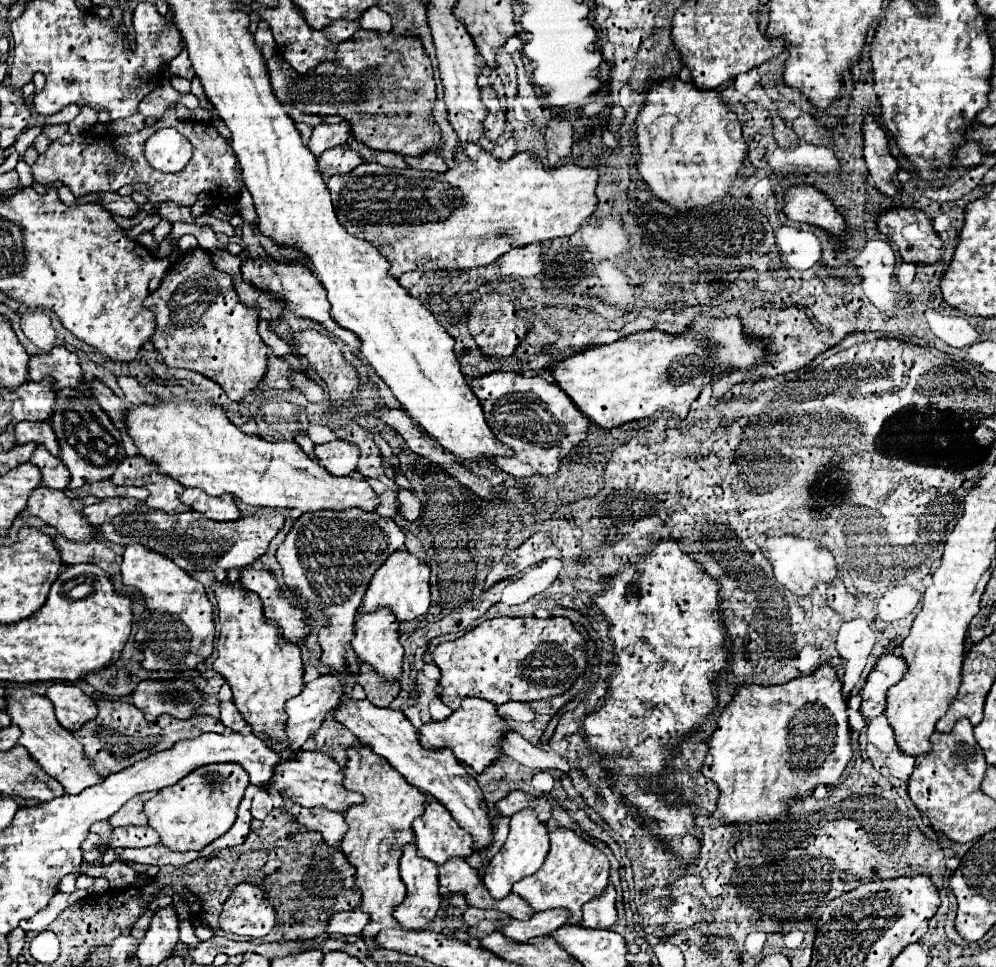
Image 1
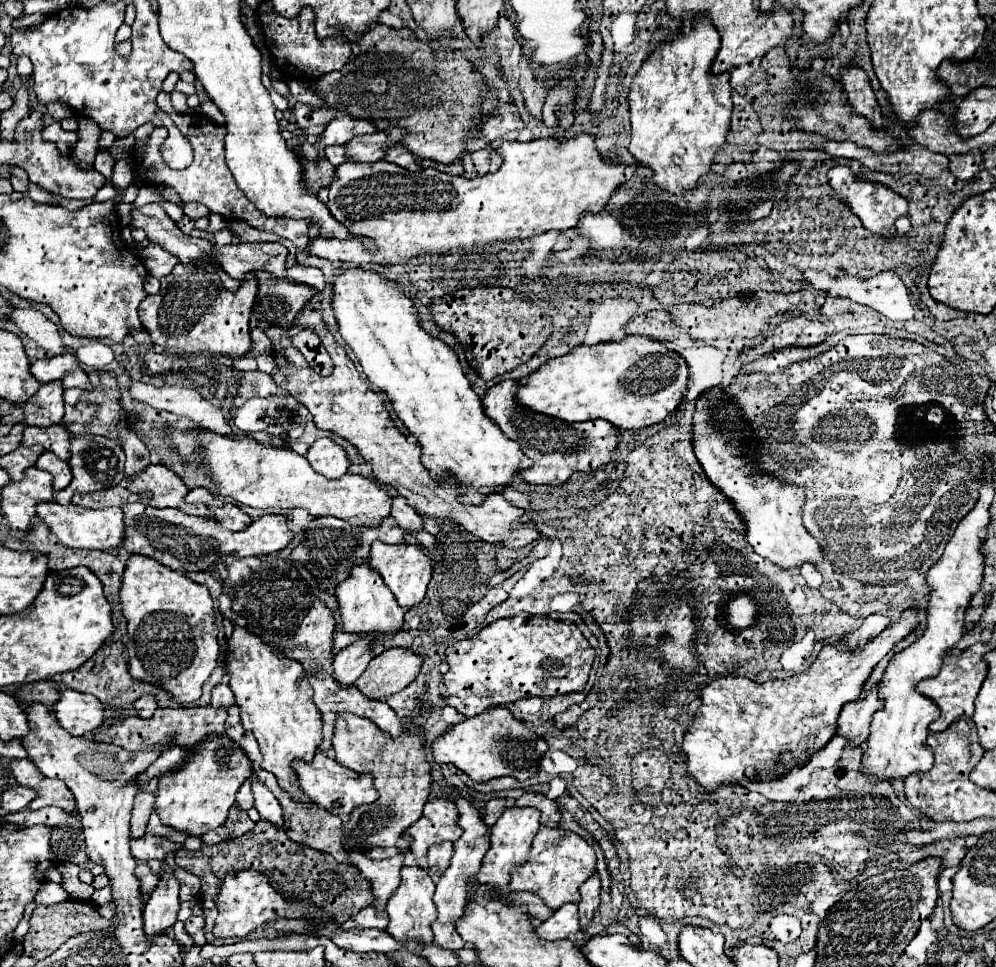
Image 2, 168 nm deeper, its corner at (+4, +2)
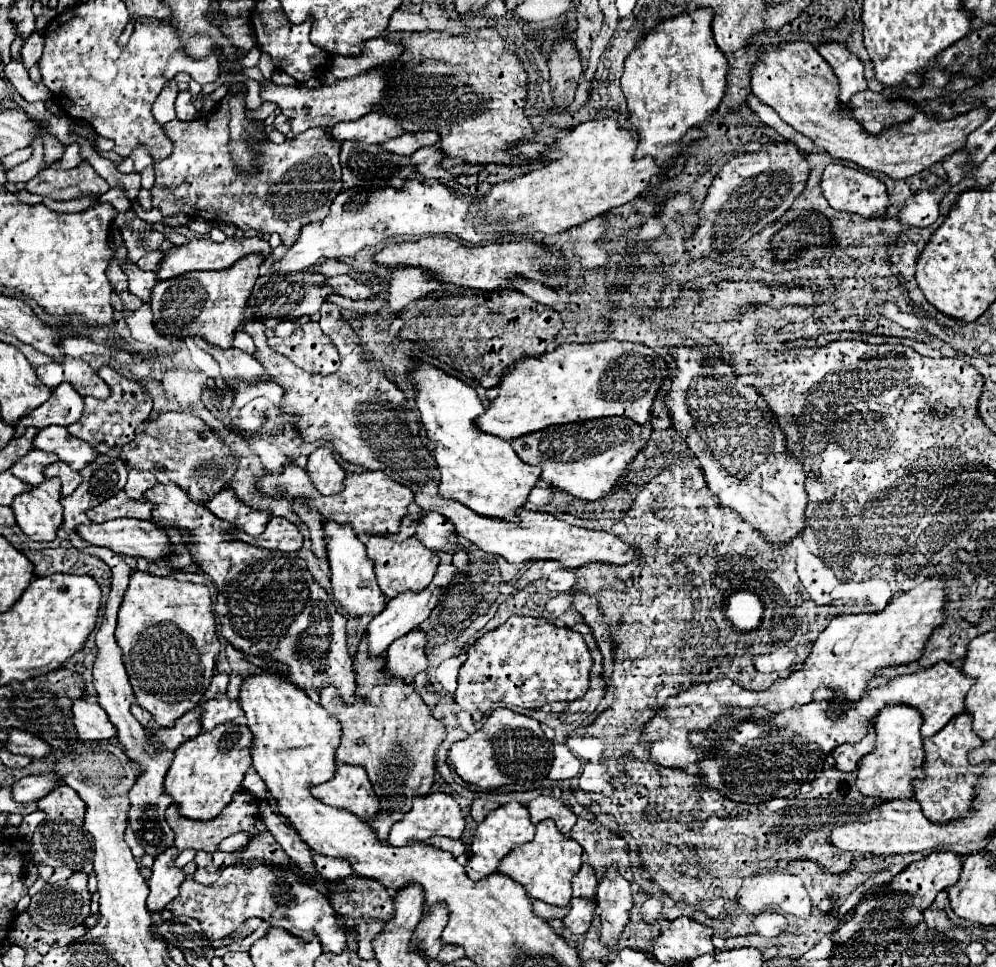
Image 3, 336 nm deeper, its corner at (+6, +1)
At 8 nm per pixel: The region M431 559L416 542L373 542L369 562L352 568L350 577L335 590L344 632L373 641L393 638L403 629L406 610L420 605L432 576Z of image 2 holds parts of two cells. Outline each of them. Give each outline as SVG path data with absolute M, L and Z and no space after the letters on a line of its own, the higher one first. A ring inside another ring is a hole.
M373 542L370 551L369 565L372 570L380 574L384 584L390 588L392 595L398 605L405 610L415 608L420 605L427 592L428 583L432 576L431 559L422 546L416 542L386 544L385 542Z
M369 562L352 568L350 577L337 586L335 595L338 599L338 610L340 610L339 613L342 617L344 632L358 638L381 641L392 639L397 632L403 629L406 610L398 605L390 588L384 584L380 574L372 570Z

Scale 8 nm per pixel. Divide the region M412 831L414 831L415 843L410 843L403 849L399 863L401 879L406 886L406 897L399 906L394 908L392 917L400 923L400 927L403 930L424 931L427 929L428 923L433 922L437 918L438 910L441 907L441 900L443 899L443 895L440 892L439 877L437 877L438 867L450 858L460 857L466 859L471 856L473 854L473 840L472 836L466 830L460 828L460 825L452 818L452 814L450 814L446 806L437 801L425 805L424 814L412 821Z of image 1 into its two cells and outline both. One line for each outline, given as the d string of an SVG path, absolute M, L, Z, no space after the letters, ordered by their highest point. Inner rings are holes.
M434 801L425 805L424 814L412 821L412 831L414 831L415 846L419 856L434 862L439 867L450 858L460 857L466 859L473 854L472 836L466 830L460 828L460 825L452 818L452 814L446 806L440 804L440 802Z
M410 843L403 849L399 871L406 886L406 897L392 911L392 917L400 923L403 930L424 931L427 929L428 923L437 918L441 900L443 899L440 892L439 877L437 877L438 867L434 862L419 856L415 843Z

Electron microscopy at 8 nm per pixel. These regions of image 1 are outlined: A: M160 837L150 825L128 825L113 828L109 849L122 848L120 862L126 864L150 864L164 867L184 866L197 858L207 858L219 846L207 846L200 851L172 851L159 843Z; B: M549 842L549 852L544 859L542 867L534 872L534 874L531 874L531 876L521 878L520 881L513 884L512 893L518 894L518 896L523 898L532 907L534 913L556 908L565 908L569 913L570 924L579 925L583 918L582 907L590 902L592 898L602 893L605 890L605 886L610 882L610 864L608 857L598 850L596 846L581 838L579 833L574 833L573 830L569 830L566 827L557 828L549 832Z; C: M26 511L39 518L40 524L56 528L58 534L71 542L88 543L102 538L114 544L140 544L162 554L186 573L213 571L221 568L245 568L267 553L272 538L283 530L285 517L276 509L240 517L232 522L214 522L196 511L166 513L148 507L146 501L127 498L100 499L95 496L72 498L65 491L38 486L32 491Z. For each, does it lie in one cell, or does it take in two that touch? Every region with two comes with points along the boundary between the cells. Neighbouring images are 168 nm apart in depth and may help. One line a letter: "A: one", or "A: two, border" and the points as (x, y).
A: two, border (158, 843), (145, 847), (124, 847), (122, 849)
B: one
C: two, border (101, 500), (90, 504), (82, 512), (99, 530), (100, 537)

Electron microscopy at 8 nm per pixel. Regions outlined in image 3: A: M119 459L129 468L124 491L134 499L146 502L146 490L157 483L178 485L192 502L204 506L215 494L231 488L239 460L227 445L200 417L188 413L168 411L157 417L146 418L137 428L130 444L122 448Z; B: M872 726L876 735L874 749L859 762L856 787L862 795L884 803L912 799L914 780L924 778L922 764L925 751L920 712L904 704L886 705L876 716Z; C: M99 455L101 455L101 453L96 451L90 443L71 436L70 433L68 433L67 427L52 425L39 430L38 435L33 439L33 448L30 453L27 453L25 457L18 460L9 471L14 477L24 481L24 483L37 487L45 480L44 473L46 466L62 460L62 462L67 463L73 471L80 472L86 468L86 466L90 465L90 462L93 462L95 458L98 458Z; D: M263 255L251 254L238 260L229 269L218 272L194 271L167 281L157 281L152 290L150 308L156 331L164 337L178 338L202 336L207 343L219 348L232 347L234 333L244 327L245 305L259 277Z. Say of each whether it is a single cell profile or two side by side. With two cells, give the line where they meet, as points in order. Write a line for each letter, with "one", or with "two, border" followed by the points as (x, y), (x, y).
A: two, border (129, 470), (148, 470), (158, 482)
B: one
C: two, border (33, 448), (53, 452), (59, 459)
D: one

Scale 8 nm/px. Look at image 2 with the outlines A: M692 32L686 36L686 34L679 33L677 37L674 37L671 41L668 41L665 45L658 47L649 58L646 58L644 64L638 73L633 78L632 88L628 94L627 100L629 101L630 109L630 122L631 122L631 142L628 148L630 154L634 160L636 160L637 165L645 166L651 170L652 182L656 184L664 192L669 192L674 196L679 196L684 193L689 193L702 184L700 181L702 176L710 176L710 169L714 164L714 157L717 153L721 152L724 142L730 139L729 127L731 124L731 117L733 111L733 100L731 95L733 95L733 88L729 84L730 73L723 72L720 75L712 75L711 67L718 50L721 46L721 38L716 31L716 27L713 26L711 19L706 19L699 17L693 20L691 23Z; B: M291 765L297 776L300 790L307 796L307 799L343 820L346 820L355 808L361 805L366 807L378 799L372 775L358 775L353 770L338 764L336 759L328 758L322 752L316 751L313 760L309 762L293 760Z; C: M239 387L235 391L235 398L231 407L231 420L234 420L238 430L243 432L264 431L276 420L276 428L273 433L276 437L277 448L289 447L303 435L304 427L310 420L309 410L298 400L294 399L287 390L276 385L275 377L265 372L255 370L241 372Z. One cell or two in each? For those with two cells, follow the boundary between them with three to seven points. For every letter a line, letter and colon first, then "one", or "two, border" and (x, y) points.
A: one
B: one
C: one

